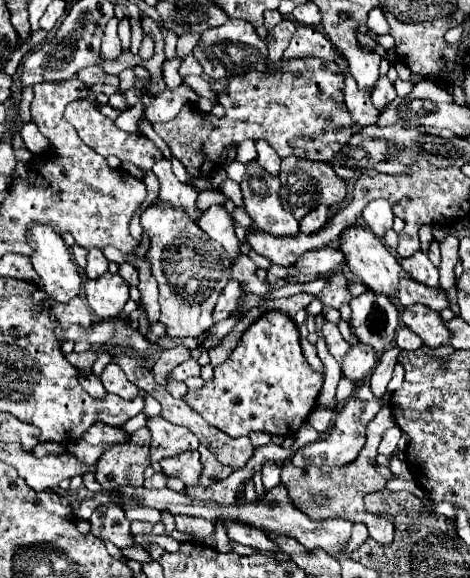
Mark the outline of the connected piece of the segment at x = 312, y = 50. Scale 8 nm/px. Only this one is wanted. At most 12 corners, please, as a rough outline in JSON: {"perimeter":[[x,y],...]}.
{"perimeter":[[298,25],[274,73],[290,59],[342,61],[342,53],[314,27]]}

